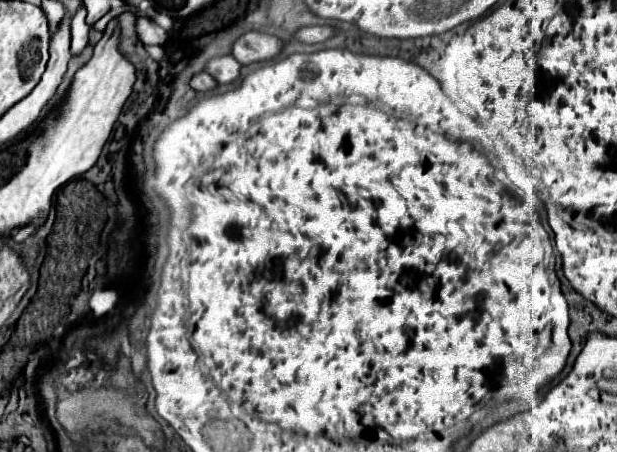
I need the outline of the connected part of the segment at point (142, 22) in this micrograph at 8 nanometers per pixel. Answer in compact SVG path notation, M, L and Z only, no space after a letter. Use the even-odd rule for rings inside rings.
M146 16L136 18L136 34L144 44L162 46L168 40L168 32L164 28L160 28L156 22L152 22L150 18L146 18Z

